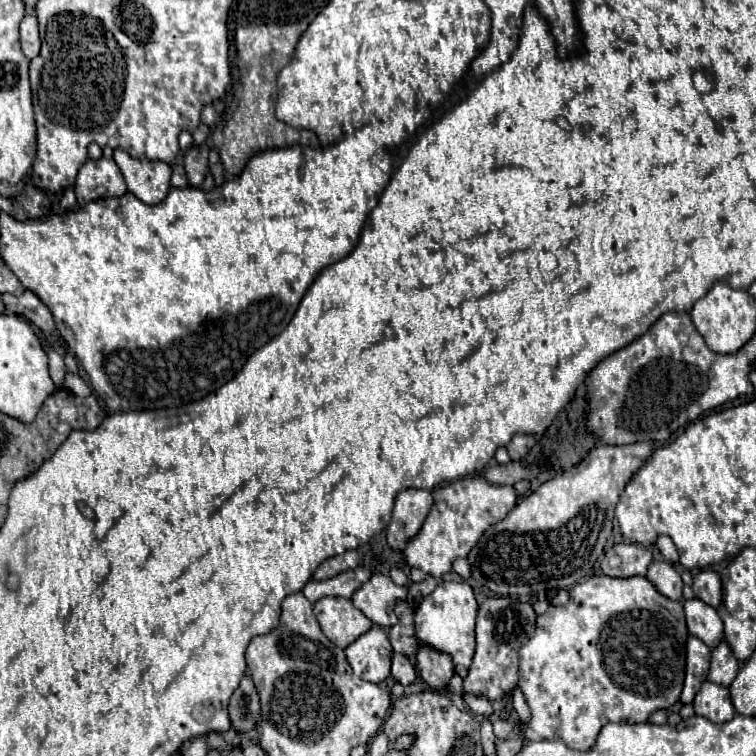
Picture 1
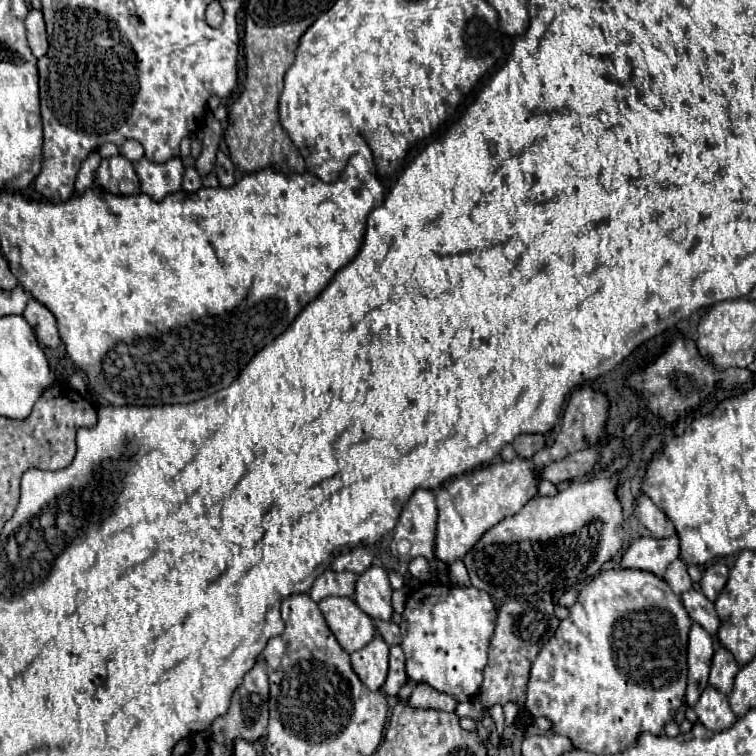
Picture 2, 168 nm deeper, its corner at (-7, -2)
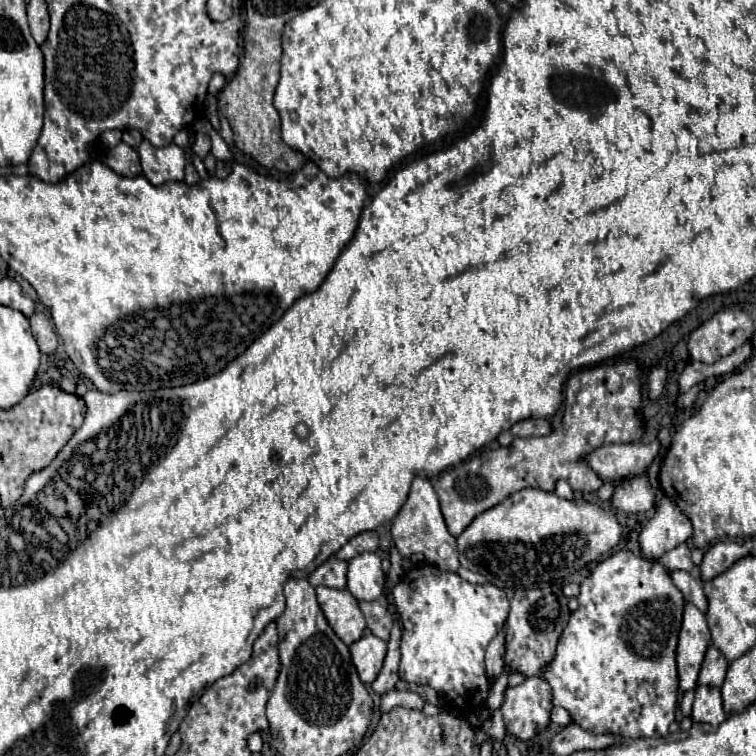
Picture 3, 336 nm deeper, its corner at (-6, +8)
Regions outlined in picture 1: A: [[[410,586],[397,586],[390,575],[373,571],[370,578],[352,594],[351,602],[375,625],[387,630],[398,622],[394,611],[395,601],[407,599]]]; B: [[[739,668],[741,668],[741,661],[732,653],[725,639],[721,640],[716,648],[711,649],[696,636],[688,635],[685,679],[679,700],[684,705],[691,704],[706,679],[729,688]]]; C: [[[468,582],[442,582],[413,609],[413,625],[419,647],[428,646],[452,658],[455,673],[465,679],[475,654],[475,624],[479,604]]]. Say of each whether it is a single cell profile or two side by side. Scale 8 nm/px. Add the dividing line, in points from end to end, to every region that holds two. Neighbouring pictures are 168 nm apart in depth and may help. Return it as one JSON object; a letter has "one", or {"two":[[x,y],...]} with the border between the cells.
{"A":"one","B":{"two":[[711,649],[708,664],[707,678]]},"C":"one"}

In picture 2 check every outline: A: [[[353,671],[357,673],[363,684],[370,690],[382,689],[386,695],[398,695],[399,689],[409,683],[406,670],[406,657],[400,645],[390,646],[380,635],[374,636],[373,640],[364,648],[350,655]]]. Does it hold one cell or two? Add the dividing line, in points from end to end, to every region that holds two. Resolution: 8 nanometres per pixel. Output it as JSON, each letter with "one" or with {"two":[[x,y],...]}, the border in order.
{"A":{"two":[[390,647],[388,669],[381,686],[382,688]]}}

